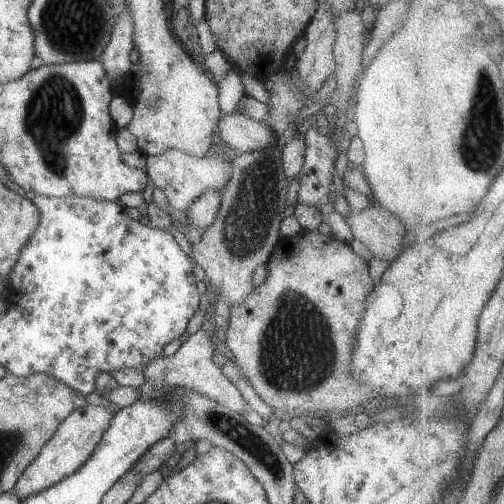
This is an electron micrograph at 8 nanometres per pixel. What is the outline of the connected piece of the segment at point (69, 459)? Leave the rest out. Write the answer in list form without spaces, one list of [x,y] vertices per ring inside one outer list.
[[[88,404],[69,413],[61,421],[53,436],[43,445],[40,453],[19,475],[11,493],[20,501],[26,496],[41,492],[63,480],[66,476],[73,474],[86,461],[86,458],[89,458],[114,414],[104,405],[92,406]]]

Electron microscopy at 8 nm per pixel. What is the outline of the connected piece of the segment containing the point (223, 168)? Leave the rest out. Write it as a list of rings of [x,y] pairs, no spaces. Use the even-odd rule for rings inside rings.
[[[223,142],[219,143],[219,147],[211,156],[203,156],[197,158],[196,156],[188,155],[183,151],[177,149],[167,149],[156,155],[147,155],[145,161],[146,176],[151,180],[155,187],[163,191],[167,198],[166,210],[170,213],[172,218],[175,216],[179,218],[179,212],[185,212],[187,207],[204,191],[204,190],[221,190],[222,186],[227,182],[230,175],[230,161],[226,160],[225,151],[227,146]]]

